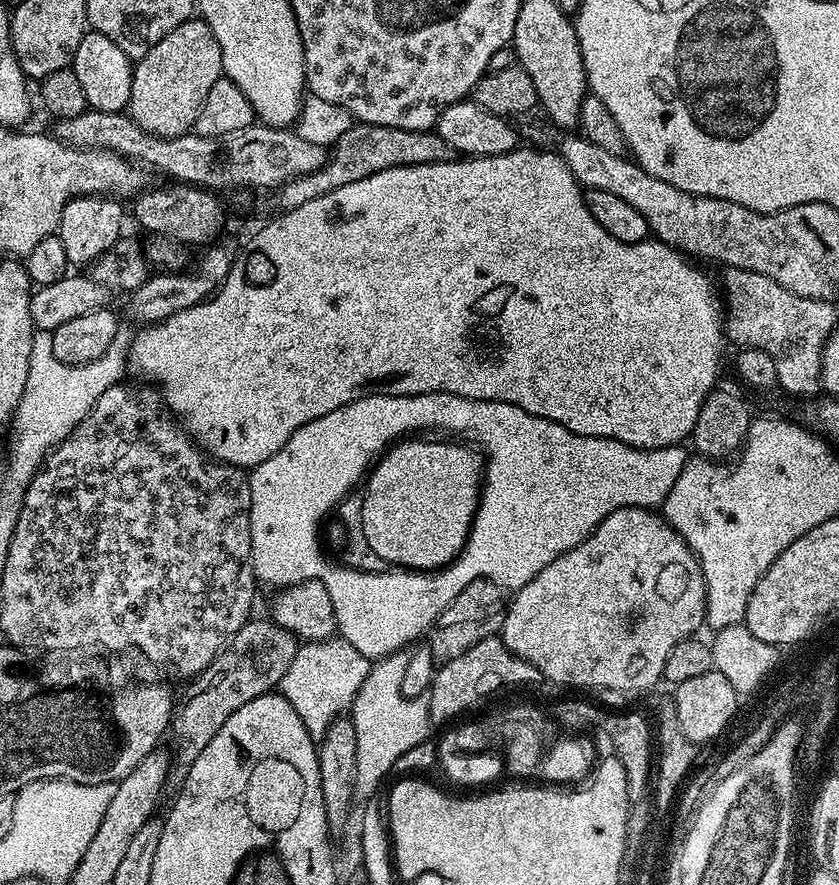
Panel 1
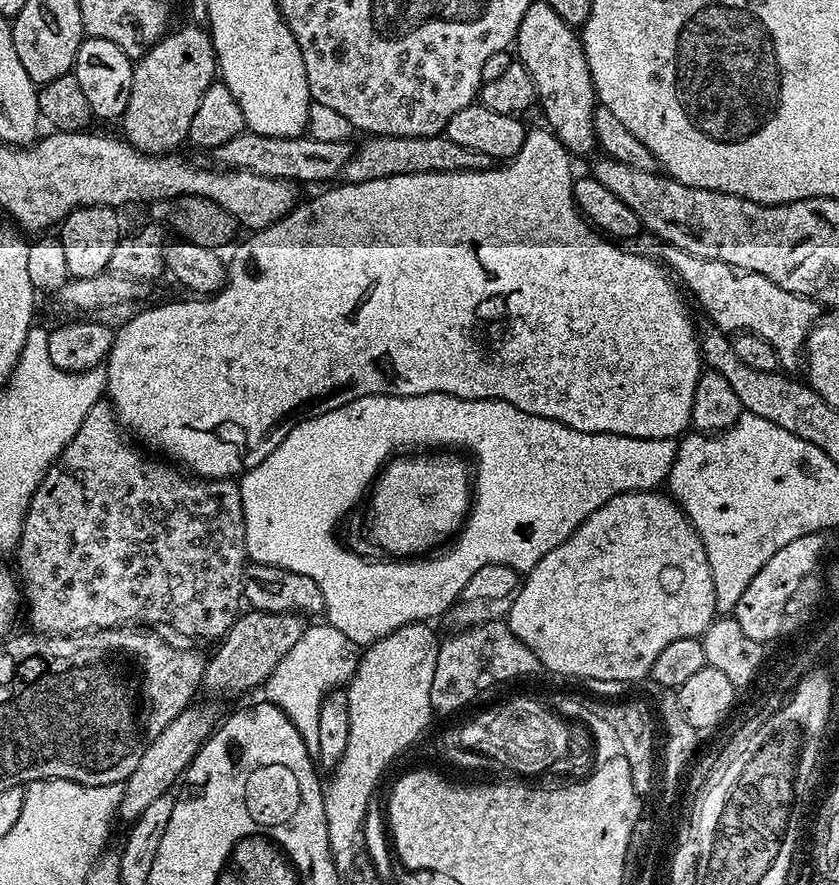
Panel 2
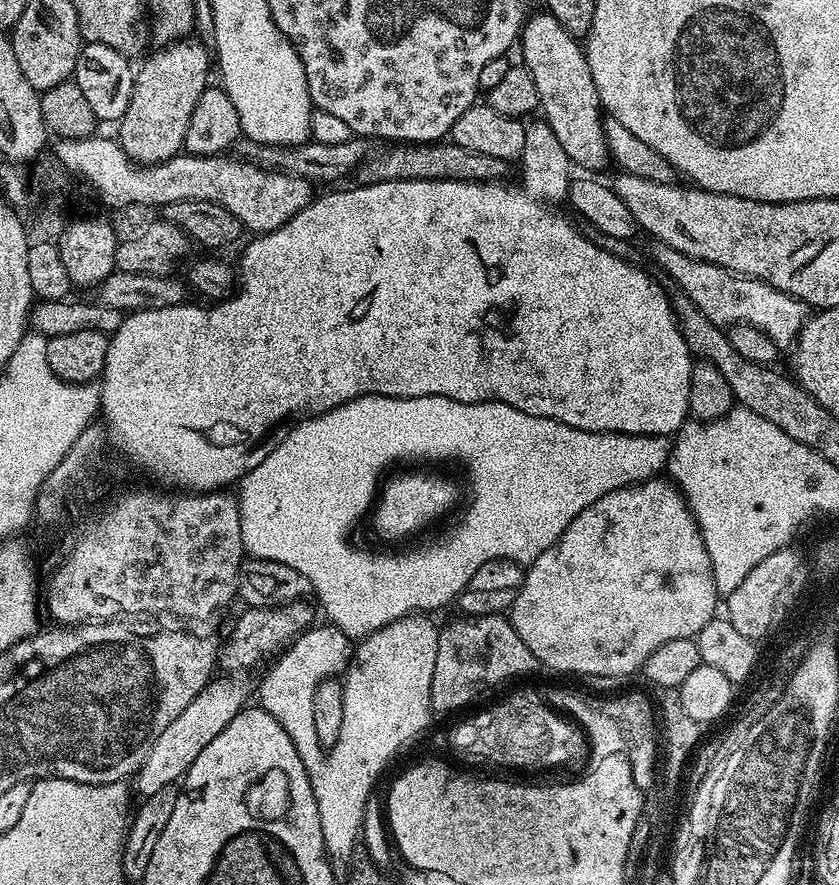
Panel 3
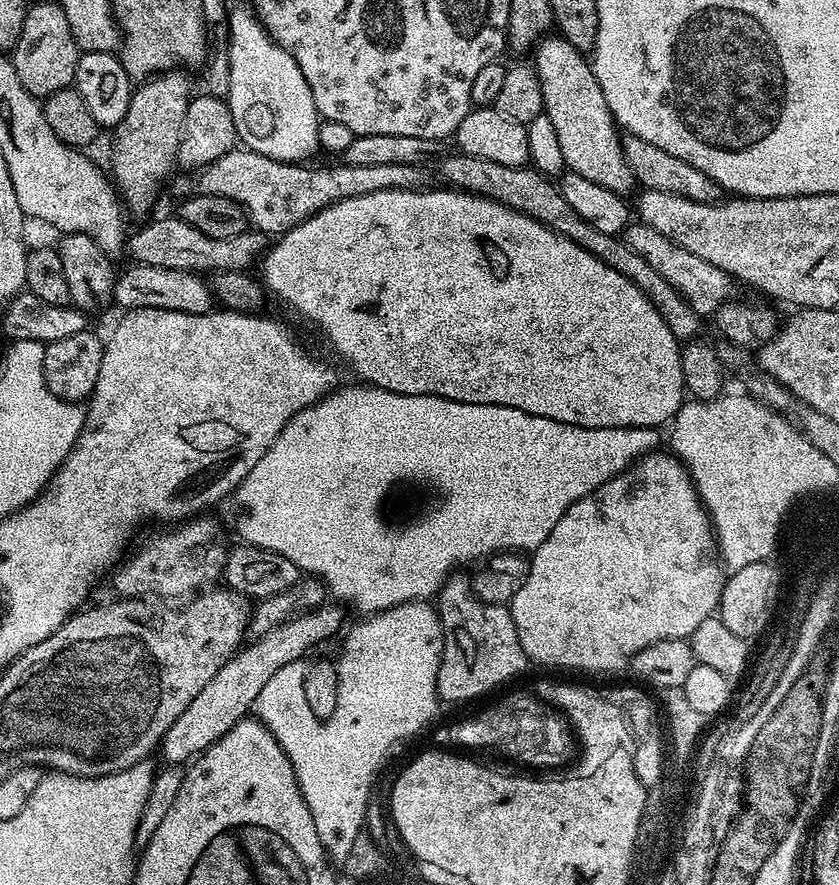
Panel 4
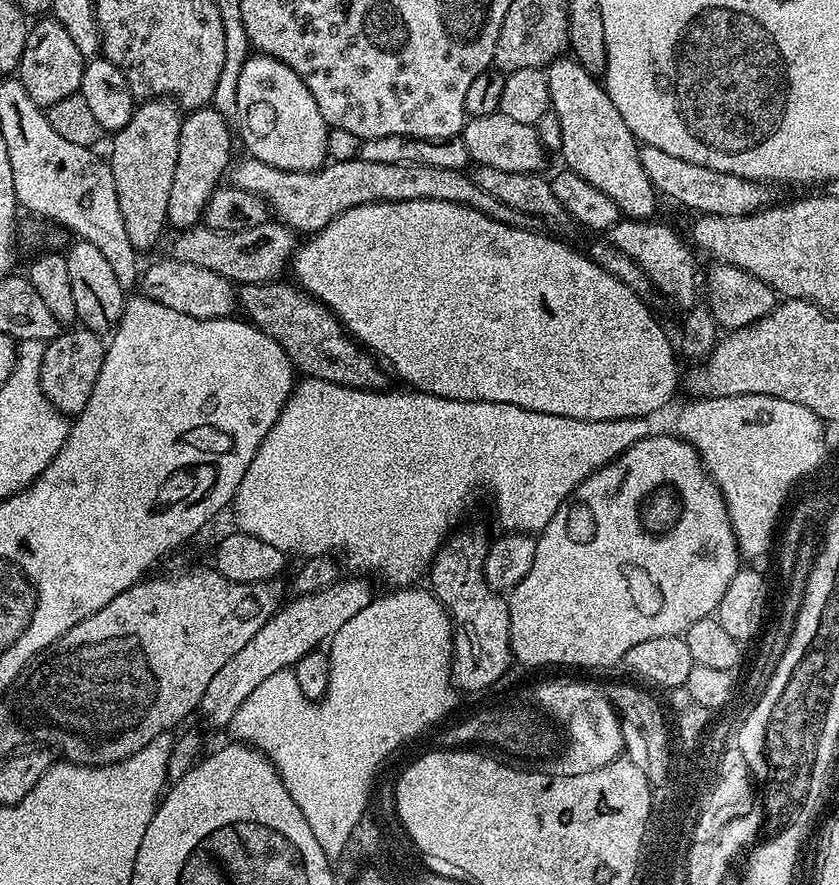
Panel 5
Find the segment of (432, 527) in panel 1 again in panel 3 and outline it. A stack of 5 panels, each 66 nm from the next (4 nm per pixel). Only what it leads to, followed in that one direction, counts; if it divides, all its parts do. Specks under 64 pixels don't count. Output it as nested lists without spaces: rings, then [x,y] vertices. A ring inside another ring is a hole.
[[[408,472],[405,476],[394,477],[386,484],[379,489],[370,521],[376,527],[377,534],[388,540],[400,540],[403,536],[422,531],[427,524],[446,515],[456,500],[456,488],[450,481],[440,476],[427,476],[424,472]]]

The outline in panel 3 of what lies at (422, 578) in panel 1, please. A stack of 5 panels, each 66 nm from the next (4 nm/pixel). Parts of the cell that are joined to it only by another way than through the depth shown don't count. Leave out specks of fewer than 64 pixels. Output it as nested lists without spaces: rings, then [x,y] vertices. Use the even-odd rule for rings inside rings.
[[[367,395],[367,396],[359,396],[359,397],[358,397],[358,398],[354,398],[354,399],[353,399],[353,400],[351,400],[351,401],[350,401],[350,402],[346,402],[346,403],[345,403],[345,404],[343,404],[343,405],[342,405],[342,406],[338,406],[338,407],[337,407],[337,408],[335,408],[335,409],[334,409],[334,410],[330,410],[330,411],[329,411],[329,412],[323,412],[323,413],[322,413],[322,414],[321,414],[321,415],[320,415],[320,416],[310,416],[310,417],[308,417],[308,419],[306,419],[306,420],[301,420],[301,421],[299,421],[299,422],[297,422],[297,423],[295,423],[295,424],[293,424],[293,425],[291,425],[291,427],[289,427],[289,428],[288,428],[288,433],[287,433],[287,434],[286,434],[286,438],[282,438],[282,442],[281,442],[281,443],[280,443],[280,445],[278,445],[278,447],[276,447],[276,448],[275,448],[275,449],[274,449],[274,450],[270,450],[270,454],[266,454],[266,458],[262,458],[262,462],[261,462],[261,463],[260,463],[260,464],[259,464],[259,465],[258,465],[258,466],[254,466],[254,470],[250,470],[250,471],[249,471],[249,472],[248,472],[248,473],[246,473],[246,474],[245,474],[245,476],[244,476],[244,479],[243,479],[243,480],[241,480],[241,481],[239,481],[239,484],[238,484],[238,489],[239,489],[239,488],[240,488],[240,492],[239,492],[239,491],[238,491],[238,503],[239,503],[239,506],[240,506],[240,525],[241,525],[241,526],[242,526],[242,542],[243,542],[243,543],[244,543],[244,550],[245,550],[245,553],[247,553],[247,555],[248,555],[248,556],[249,556],[249,557],[252,557],[252,558],[255,558],[255,559],[257,559],[257,560],[273,560],[273,561],[274,561],[274,562],[282,562],[282,563],[283,563],[283,564],[285,564],[285,565],[286,565],[286,566],[291,566],[291,568],[293,568],[293,570],[298,570],[298,574],[302,574],[302,575],[303,575],[303,576],[305,576],[305,577],[306,577],[306,579],[307,579],[307,580],[309,580],[309,581],[310,581],[310,582],[311,582],[311,584],[312,584],[312,592],[313,592],[313,593],[314,593],[314,596],[317,596],[317,598],[318,598],[318,599],[320,599],[320,604],[321,604],[321,605],[320,605],[320,604],[319,604],[319,607],[320,607],[320,608],[321,608],[321,609],[322,609],[322,612],[323,612],[323,608],[322,608],[322,607],[324,607],[324,612],[325,612],[325,614],[326,614],[326,615],[328,615],[328,616],[329,616],[329,618],[327,618],[327,619],[328,619],[328,620],[329,620],[329,621],[331,621],[331,623],[332,623],[332,624],[333,624],[333,625],[335,625],[335,626],[337,626],[337,627],[338,627],[338,628],[340,628],[340,629],[341,629],[341,630],[342,630],[342,631],[344,631],[344,632],[345,632],[345,633],[346,633],[346,635],[348,635],[348,636],[350,636],[350,637],[351,637],[351,638],[363,638],[363,637],[365,637],[365,636],[369,636],[369,634],[371,634],[371,632],[376,632],[376,631],[377,631],[377,630],[379,630],[379,628],[381,628],[381,627],[382,627],[382,626],[386,626],[386,625],[387,625],[387,624],[389,624],[389,623],[390,623],[390,622],[391,622],[391,621],[392,621],[392,620],[401,620],[401,619],[402,619],[402,618],[403,618],[403,617],[404,617],[404,616],[411,616],[411,615],[413,615],[413,614],[432,614],[432,611],[434,611],[434,610],[435,610],[435,608],[440,608],[440,607],[442,607],[442,606],[443,606],[443,604],[448,604],[448,603],[450,603],[450,602],[451,602],[451,600],[452,600],[452,603],[453,603],[453,601],[455,601],[455,600],[456,600],[456,599],[457,599],[457,597],[459,597],[459,595],[460,595],[460,593],[461,593],[461,592],[463,592],[463,591],[464,591],[464,587],[465,587],[465,586],[467,586],[467,585],[468,585],[468,583],[469,583],[469,582],[470,582],[470,578],[471,578],[471,577],[472,577],[472,576],[473,576],[473,575],[474,575],[474,574],[475,574],[475,573],[476,573],[476,571],[477,571],[477,570],[478,570],[478,566],[482,566],[482,565],[483,565],[483,564],[485,564],[485,563],[486,563],[486,562],[490,562],[490,561],[491,561],[491,560],[515,560],[515,561],[516,561],[516,563],[517,563],[517,564],[519,564],[519,565],[521,565],[521,566],[527,566],[527,565],[529,565],[529,564],[531,564],[531,563],[532,563],[532,561],[534,561],[534,560],[536,560],[536,559],[538,559],[538,558],[539,558],[539,556],[540,556],[540,555],[541,555],[541,554],[542,554],[542,553],[543,553],[543,552],[545,552],[545,550],[547,550],[547,549],[548,549],[548,548],[549,548],[549,547],[550,547],[550,546],[554,546],[554,542],[558,542],[558,541],[559,541],[559,540],[560,540],[560,535],[562,535],[562,533],[564,533],[564,531],[565,531],[565,530],[566,530],[566,526],[570,526],[570,522],[574,522],[574,518],[578,518],[578,514],[579,514],[579,513],[580,513],[580,512],[581,512],[581,511],[582,511],[582,510],[586,510],[586,506],[590,506],[590,505],[591,505],[591,504],[593,504],[593,503],[594,503],[594,502],[598,502],[598,498],[602,498],[602,497],[603,497],[603,496],[605,496],[605,495],[606,495],[606,494],[610,494],[610,493],[611,493],[611,492],[613,492],[613,491],[614,491],[614,490],[618,490],[618,489],[619,489],[619,488],[625,488],[625,487],[626,487],[626,486],[630,486],[630,485],[631,485],[631,484],[638,484],[638,483],[640,483],[640,481],[641,481],[641,480],[650,480],[650,479],[653,479],[653,478],[656,478],[656,477],[659,477],[659,476],[660,476],[660,475],[661,475],[661,473],[663,473],[663,472],[664,472],[664,471],[665,471],[665,469],[667,469],[667,467],[668,467],[668,457],[669,457],[669,456],[671,456],[671,455],[672,455],[672,440],[671,440],[671,439],[669,439],[669,437],[666,437],[666,436],[635,436],[635,435],[634,435],[634,434],[622,434],[622,433],[621,433],[621,432],[587,432],[587,431],[586,431],[586,430],[578,430],[578,429],[577,429],[577,428],[575,428],[575,427],[574,427],[574,426],[566,426],[566,425],[565,425],[565,424],[563,424],[563,423],[562,423],[562,422],[558,422],[558,421],[557,421],[557,420],[551,420],[551,419],[550,419],[550,418],[538,418],[538,417],[537,417],[537,416],[535,416],[535,415],[534,415],[534,414],[522,414],[522,410],[514,410],[514,406],[506,406],[506,405],[505,405],[505,404],[503,404],[503,403],[502,403],[502,402],[482,402],[482,403],[481,403],[481,404],[467,404],[467,403],[466,403],[466,402],[454,402],[454,401],[453,401],[453,400],[451,400],[451,399],[450,399],[450,398],[442,398],[442,397],[441,397],[441,396],[419,396],[419,397],[418,397],[418,398],[402,398],[402,397],[401,397],[401,396],[369,396],[369,395]],[[395,460],[453,460],[453,462],[454,462],[454,463],[456,463],[456,464],[461,464],[461,466],[462,466],[462,467],[464,467],[464,468],[465,468],[465,470],[466,470],[466,471],[468,471],[468,488],[469,488],[469,490],[470,490],[470,491],[472,491],[472,501],[470,501],[470,502],[469,502],[469,504],[468,504],[468,509],[466,509],[466,510],[465,510],[465,512],[464,512],[464,517],[462,517],[462,518],[461,518],[461,520],[460,520],[460,525],[458,525],[458,526],[457,526],[457,528],[456,528],[456,529],[454,529],[454,530],[453,530],[453,532],[448,532],[448,533],[446,533],[446,534],[445,534],[445,536],[442,536],[442,537],[440,537],[440,538],[439,538],[439,539],[438,539],[438,540],[432,540],[432,541],[430,541],[430,542],[429,542],[429,544],[420,544],[420,545],[418,545],[418,546],[417,546],[417,548],[408,548],[408,549],[406,549],[406,550],[405,550],[405,552],[371,552],[371,550],[370,550],[370,549],[368,549],[368,548],[359,548],[359,546],[358,546],[358,545],[356,545],[356,544],[351,544],[351,542],[350,542],[350,541],[348,541],[348,539],[350,539],[350,538],[351,538],[351,536],[352,536],[352,527],[354,527],[354,526],[355,526],[355,524],[356,524],[356,523],[358,523],[358,522],[359,522],[359,520],[360,520],[360,519],[362,519],[362,518],[363,518],[363,516],[364,516],[364,515],[365,515],[365,516],[364,516],[364,519],[365,519],[365,517],[367,517],[367,516],[368,516],[368,515],[369,515],[369,512],[370,512],[370,509],[371,509],[371,508],[372,508],[372,507],[373,507],[373,504],[374,504],[374,501],[375,501],[375,500],[376,500],[376,499],[377,499],[377,496],[378,496],[378,485],[379,485],[379,484],[380,484],[380,483],[381,483],[381,480],[380,480],[380,475],[382,475],[382,474],[383,474],[383,472],[384,472],[384,471],[386,471],[386,470],[387,470],[387,468],[388,468],[388,467],[390,467],[390,466],[391,466],[391,464],[392,464],[392,463],[394,463],[394,462],[395,462]]]

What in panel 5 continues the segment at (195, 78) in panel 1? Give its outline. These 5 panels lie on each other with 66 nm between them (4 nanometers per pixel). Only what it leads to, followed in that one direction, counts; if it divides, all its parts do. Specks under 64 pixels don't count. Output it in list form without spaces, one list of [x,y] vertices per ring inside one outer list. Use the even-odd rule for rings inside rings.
[[[167,98],[146,100],[133,111],[130,122],[111,137],[110,163],[114,174],[114,190],[118,190],[118,210],[122,210],[122,222],[126,222],[126,235],[130,237],[133,248],[137,250],[154,247],[160,231],[168,224],[170,186],[174,186],[174,166],[178,162],[181,119],[181,109],[173,101]]]

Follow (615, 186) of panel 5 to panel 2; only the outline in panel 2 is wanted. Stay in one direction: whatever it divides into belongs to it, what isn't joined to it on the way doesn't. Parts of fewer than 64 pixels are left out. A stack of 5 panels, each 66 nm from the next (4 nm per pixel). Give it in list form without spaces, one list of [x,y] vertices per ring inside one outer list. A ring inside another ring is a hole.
[[[533,2],[518,26],[514,52],[532,76],[538,108],[544,111],[547,127],[557,141],[576,158],[587,152],[595,153],[598,148],[594,130],[594,110],[598,107],[596,87],[592,84],[590,66],[577,29],[562,22],[547,2]]]

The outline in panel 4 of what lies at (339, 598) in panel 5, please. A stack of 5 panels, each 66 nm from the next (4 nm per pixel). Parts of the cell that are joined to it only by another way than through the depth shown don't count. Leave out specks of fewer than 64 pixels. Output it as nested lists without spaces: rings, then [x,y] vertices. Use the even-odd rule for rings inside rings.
[[[325,602],[319,608],[313,608],[311,612],[303,612],[293,620],[288,620],[282,626],[278,626],[268,633],[257,636],[251,642],[245,643],[231,656],[210,678],[209,684],[199,692],[198,698],[178,714],[178,722],[166,730],[162,741],[162,752],[169,765],[184,766],[193,758],[206,751],[211,744],[216,744],[218,738],[222,738],[239,720],[245,719],[253,711],[258,694],[262,694],[262,686],[270,682],[275,672],[284,670],[287,663],[303,657],[314,644],[328,639],[334,635],[340,627],[343,629],[345,609],[336,602]]]

